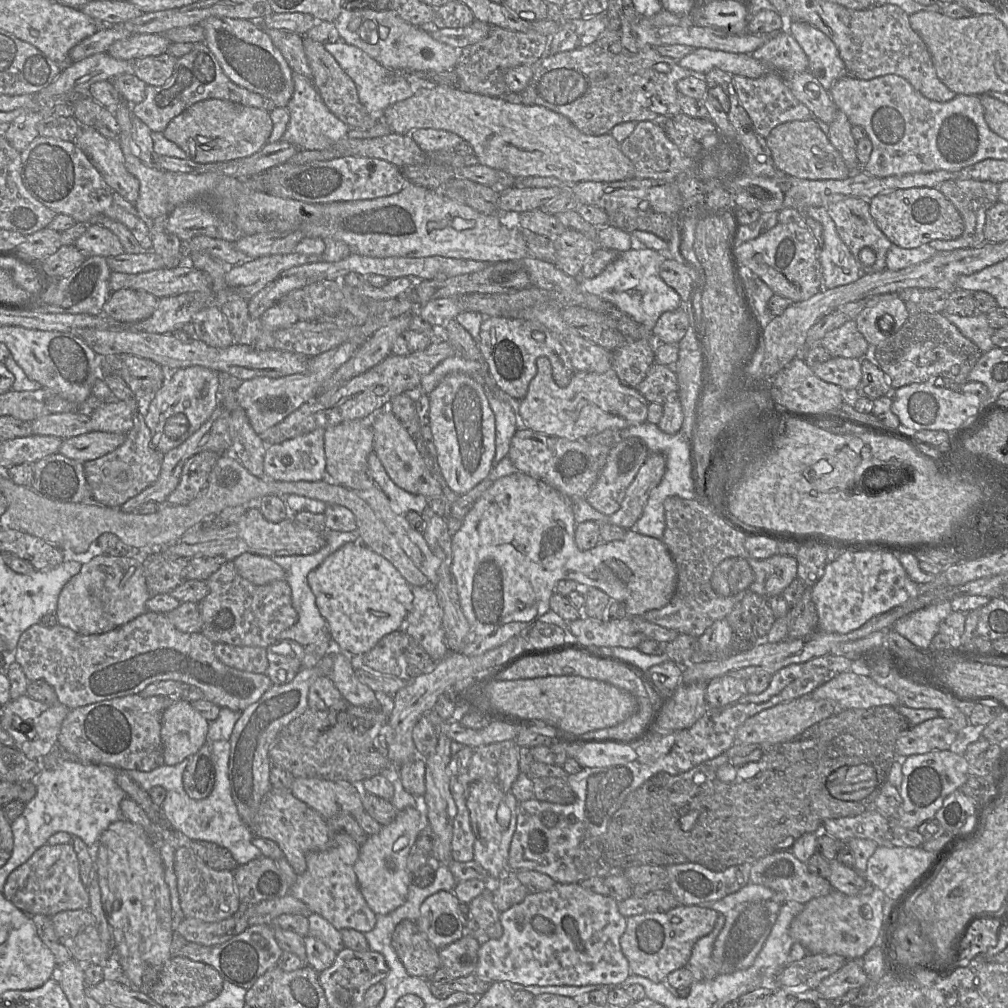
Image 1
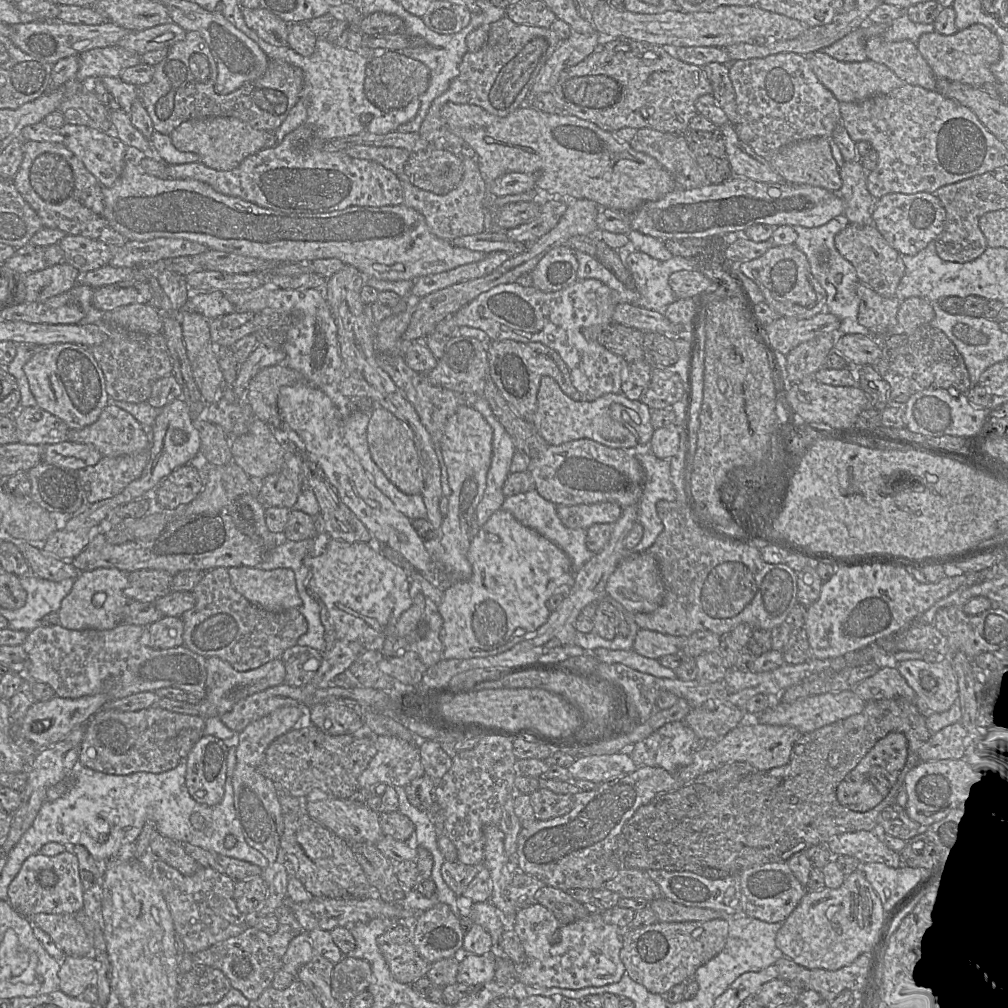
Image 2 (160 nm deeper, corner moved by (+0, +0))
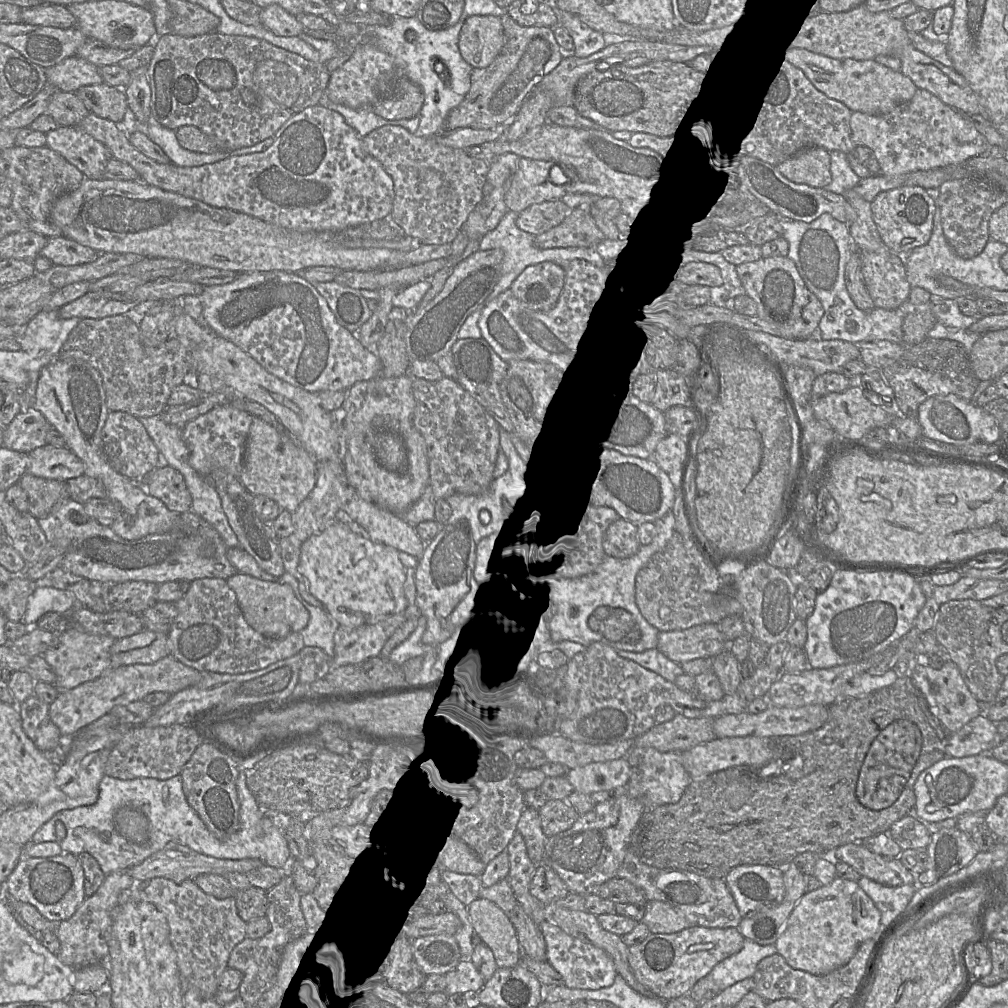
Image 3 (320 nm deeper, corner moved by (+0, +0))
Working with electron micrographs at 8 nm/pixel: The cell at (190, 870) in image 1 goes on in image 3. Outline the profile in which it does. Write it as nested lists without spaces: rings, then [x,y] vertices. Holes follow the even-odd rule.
[[[155,877],[143,890],[132,891],[132,898],[148,901],[164,914],[182,979],[197,987],[204,998],[214,998],[231,951],[247,937],[247,922],[238,914],[235,897],[218,899],[205,893],[194,881],[176,883]]]

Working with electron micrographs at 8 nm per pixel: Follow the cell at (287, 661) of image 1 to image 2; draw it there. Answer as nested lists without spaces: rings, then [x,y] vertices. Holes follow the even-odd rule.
[[[296,644],[286,649],[280,659],[285,666],[284,683],[299,687],[313,679],[323,661],[323,653],[309,646]]]

